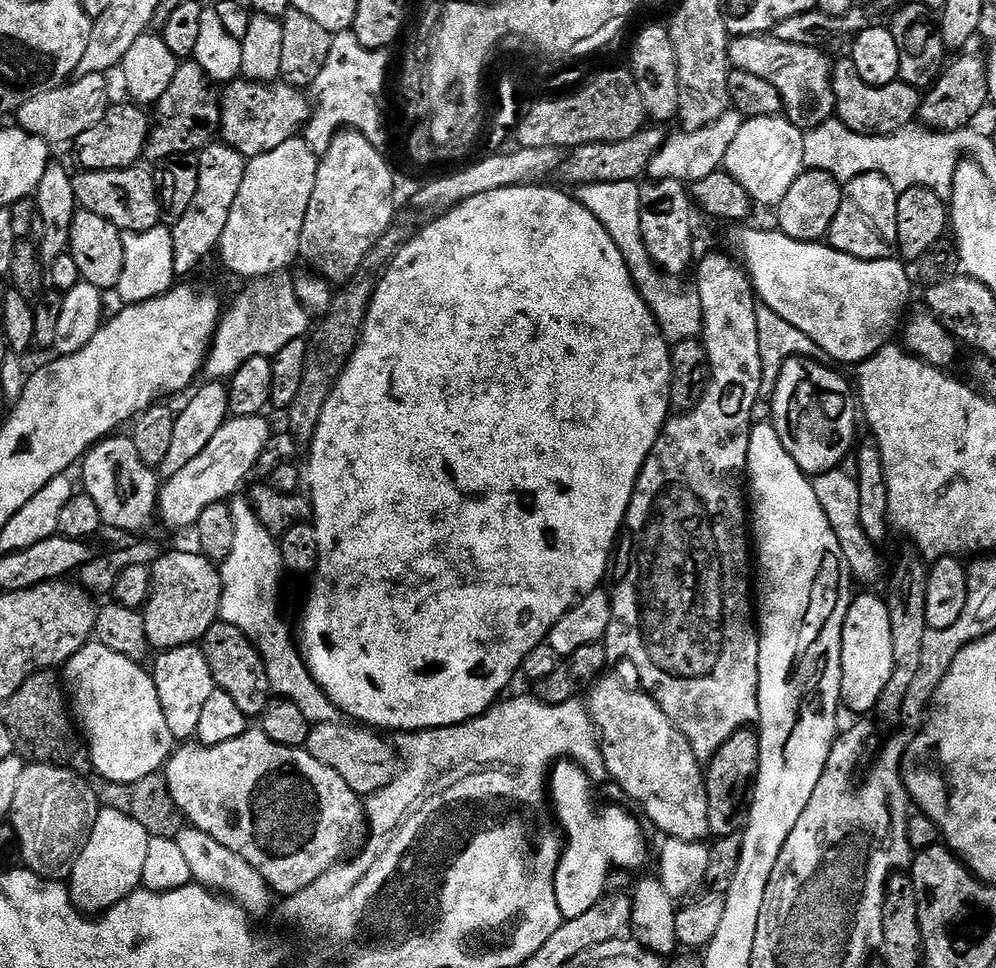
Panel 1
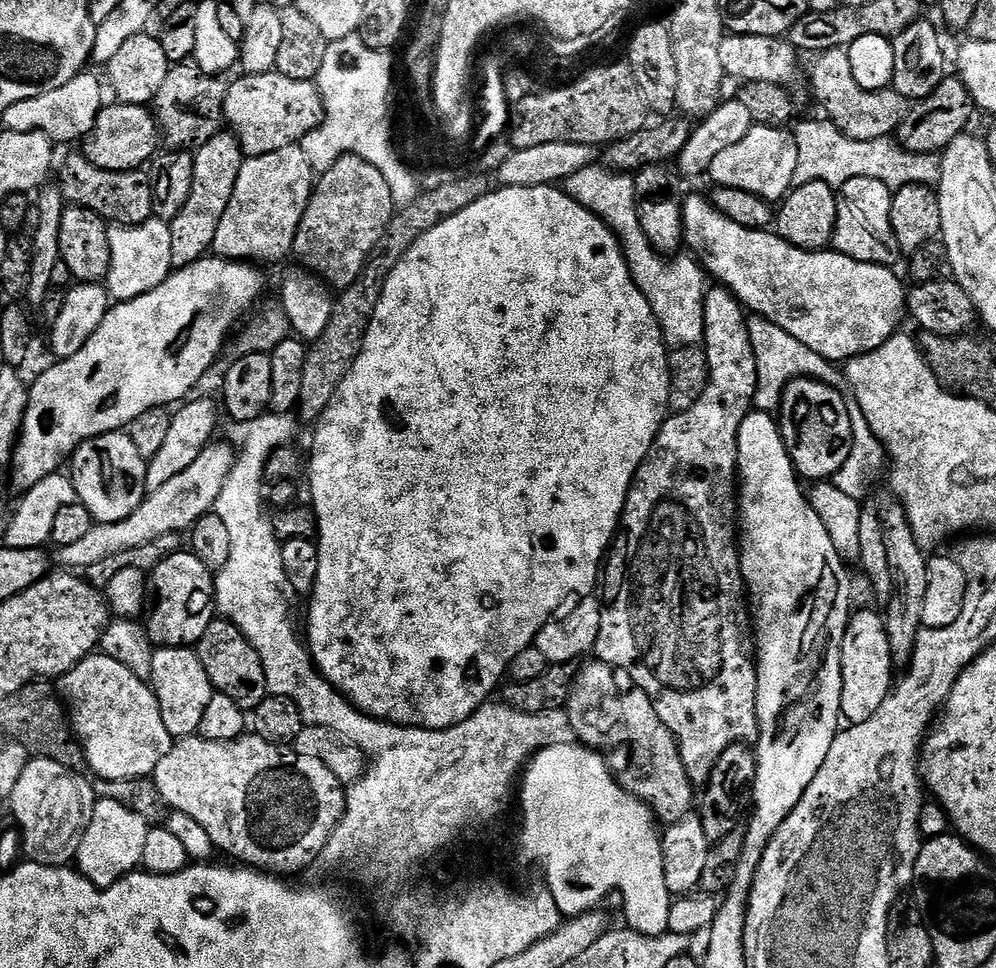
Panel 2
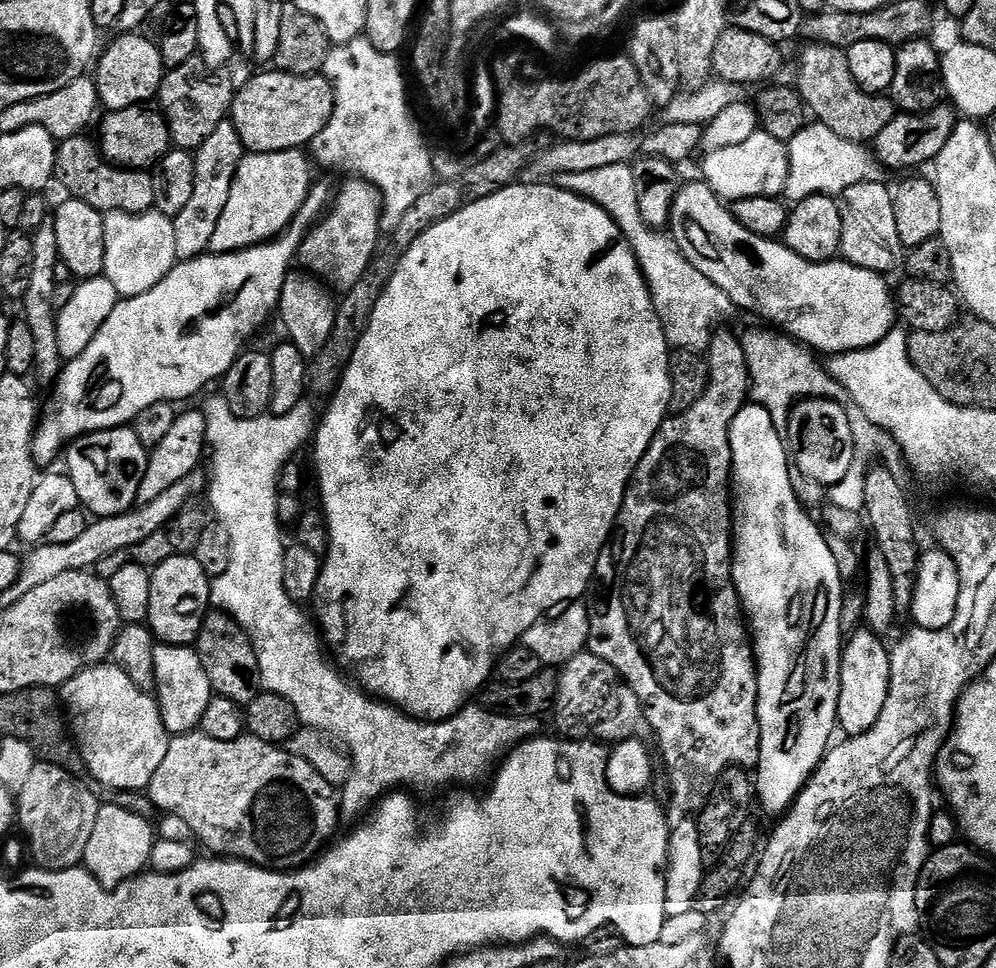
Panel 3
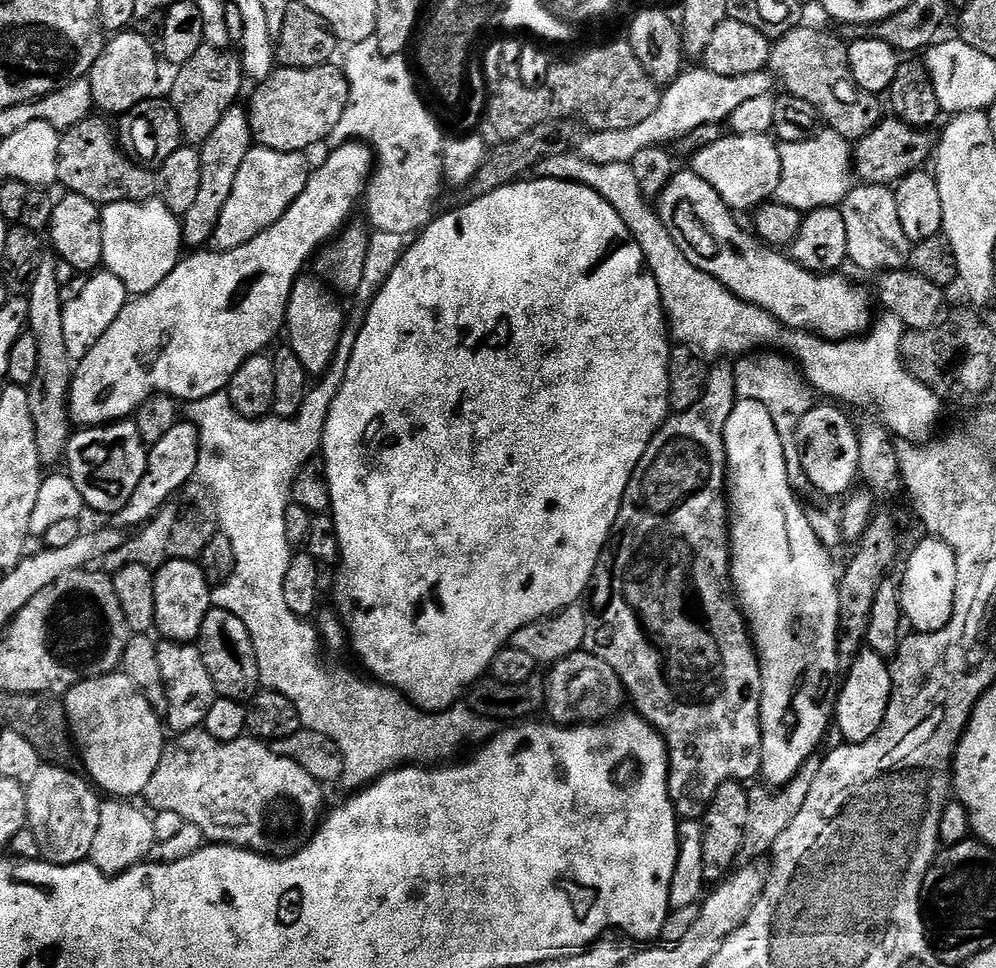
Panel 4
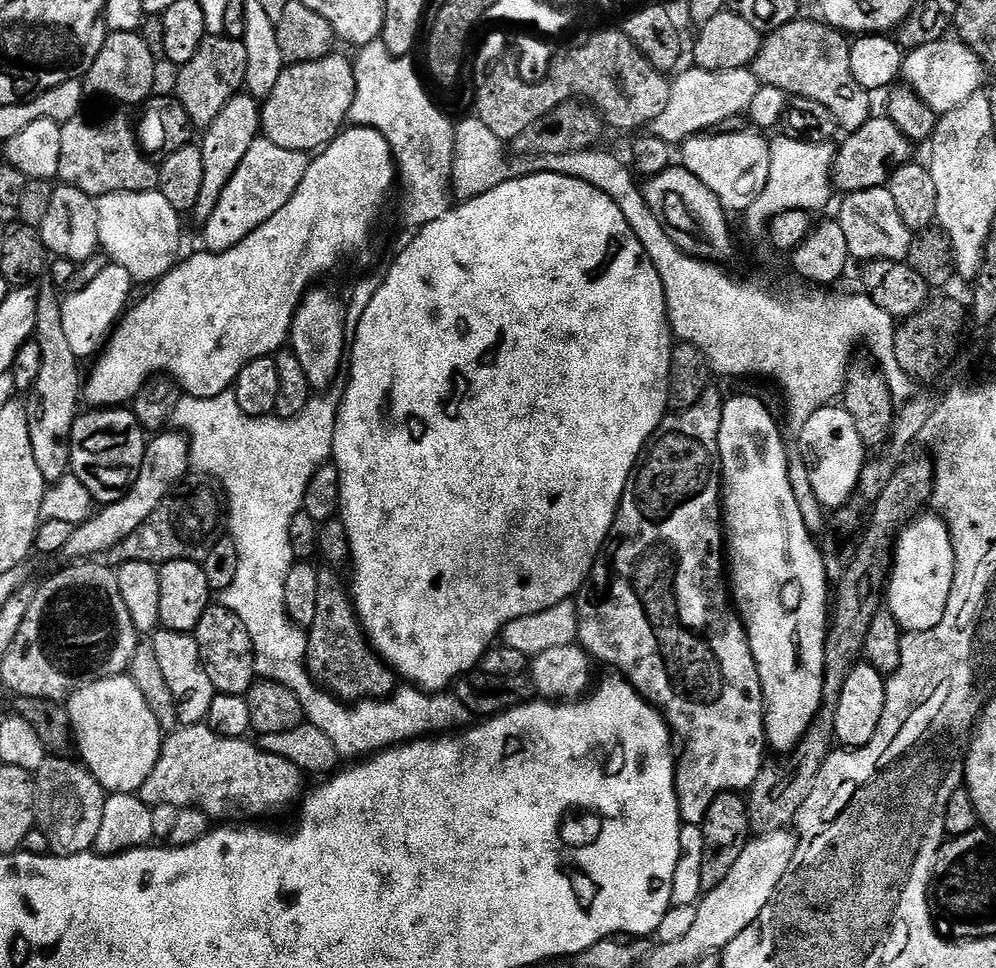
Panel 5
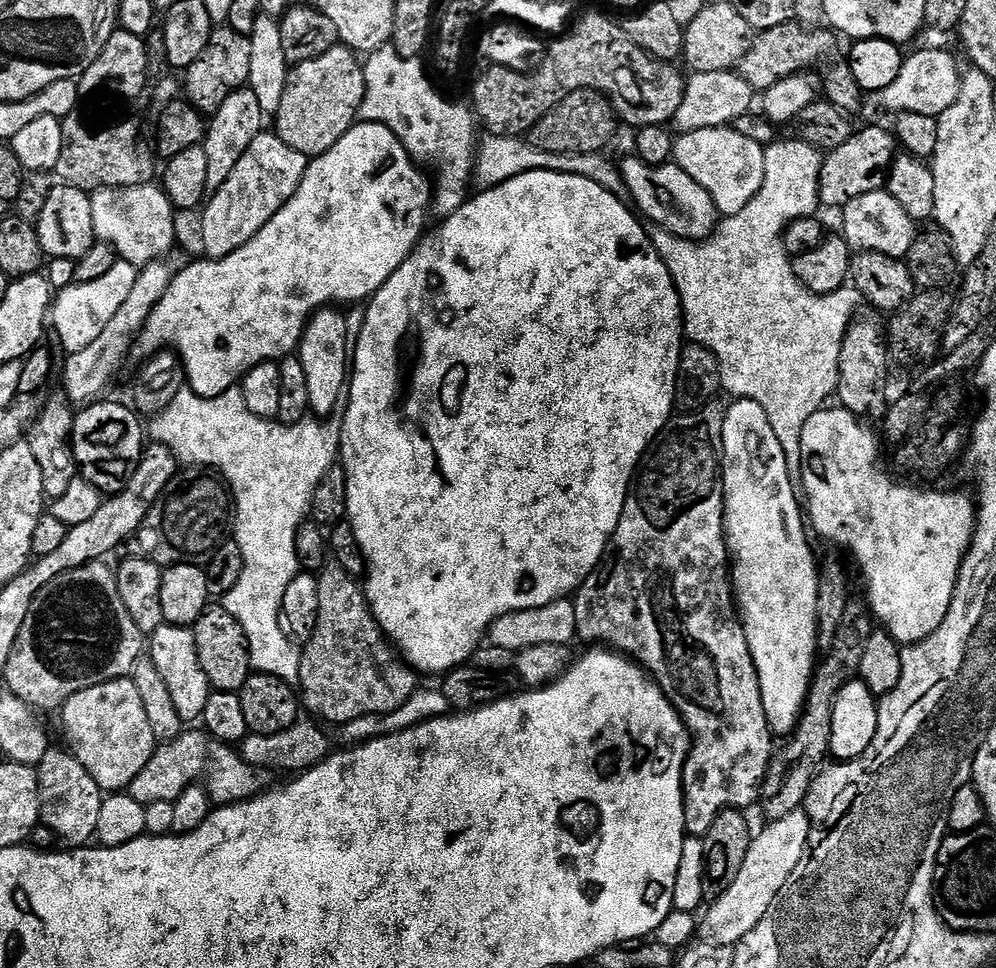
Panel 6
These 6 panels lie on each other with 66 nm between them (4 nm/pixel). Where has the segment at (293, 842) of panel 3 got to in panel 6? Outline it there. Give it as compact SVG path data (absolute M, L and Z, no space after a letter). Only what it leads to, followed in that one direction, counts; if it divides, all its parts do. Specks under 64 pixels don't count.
M185 730L178 738L161 743L156 753L146 762L146 766L138 778L127 788L127 795L133 796L137 805L147 806L155 800L174 801L180 797L184 789L195 785L199 776L205 776L208 795L211 796L213 805L223 806L236 804L242 800L251 800L259 796L269 787L269 773L262 768L244 761L235 747L222 744L212 739L207 732Z

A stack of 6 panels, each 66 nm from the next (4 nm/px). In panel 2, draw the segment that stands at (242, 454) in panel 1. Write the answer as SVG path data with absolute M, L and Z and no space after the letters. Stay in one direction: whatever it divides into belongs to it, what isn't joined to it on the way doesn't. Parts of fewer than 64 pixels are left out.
M213 442L194 458L191 466L186 466L182 474L170 478L158 490L148 492L144 501L130 514L130 518L122 518L122 522L109 524L93 523L90 534L85 534L78 542L70 542L70 546L60 548L54 560L57 565L68 570L86 570L94 566L94 562L102 562L102 558L114 558L114 554L122 554L122 550L134 550L138 546L146 546L146 542L154 542L160 536L171 537L172 532L191 529L207 512L213 511L222 494L222 486L226 486L226 478L236 465L238 452L228 444Z

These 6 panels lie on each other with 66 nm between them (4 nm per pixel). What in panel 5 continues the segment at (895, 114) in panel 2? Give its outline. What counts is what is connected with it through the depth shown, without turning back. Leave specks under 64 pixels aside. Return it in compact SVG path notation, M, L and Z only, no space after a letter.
M797 18L767 33L750 69L763 87L781 88L789 97L821 103L845 133L857 132L873 115L873 97L867 88L858 86L850 70L850 44L845 33L816 20Z

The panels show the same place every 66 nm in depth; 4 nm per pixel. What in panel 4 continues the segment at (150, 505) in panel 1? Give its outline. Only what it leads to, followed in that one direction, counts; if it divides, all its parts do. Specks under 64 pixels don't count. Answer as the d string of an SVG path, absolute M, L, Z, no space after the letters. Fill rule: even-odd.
M135 419L84 426L68 438L66 453L67 475L72 477L85 505L96 512L115 513L134 494L138 482L148 468L148 448L138 434ZM80 431L80 432L76 432Z

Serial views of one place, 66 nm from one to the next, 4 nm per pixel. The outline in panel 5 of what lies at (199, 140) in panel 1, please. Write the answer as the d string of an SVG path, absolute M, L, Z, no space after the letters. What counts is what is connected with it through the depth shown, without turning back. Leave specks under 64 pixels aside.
M207 35L194 58L190 62L179 65L176 76L175 99L186 110L193 125L203 130L222 114L222 106L230 102L230 98L237 95L245 87L246 74L246 46L243 40L235 40L229 36Z

